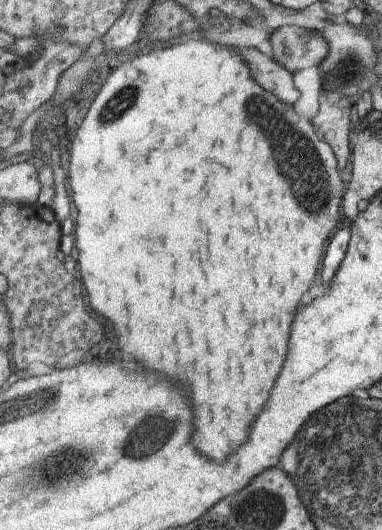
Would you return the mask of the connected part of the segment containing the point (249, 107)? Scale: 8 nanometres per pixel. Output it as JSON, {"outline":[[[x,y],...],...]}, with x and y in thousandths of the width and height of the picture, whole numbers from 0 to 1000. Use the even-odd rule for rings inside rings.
{"outline":[[[539,68],[497,70],[482,83],[414,91],[366,106],[296,121],[280,153],[259,172],[254,187],[188,258],[181,311],[181,347],[204,406],[202,428],[202,513],[225,528],[241,577],[293,604],[325,668],[351,672],[398,698],[435,702],[471,717],[503,743],[513,770],[513,838],[545,853],[545,860],[586,868],[649,826],[649,800],[696,762],[723,713],[738,698],[743,672],[759,645],[759,619],[791,562],[817,543],[832,506],[851,479],[848,464],[890,417],[890,392],[906,364],[906,347],[890,340],[882,296],[869,279],[838,260],[817,230],[801,228],[754,196],[717,192],[717,175],[675,166],[641,106],[613,89],[581,87]]]}

